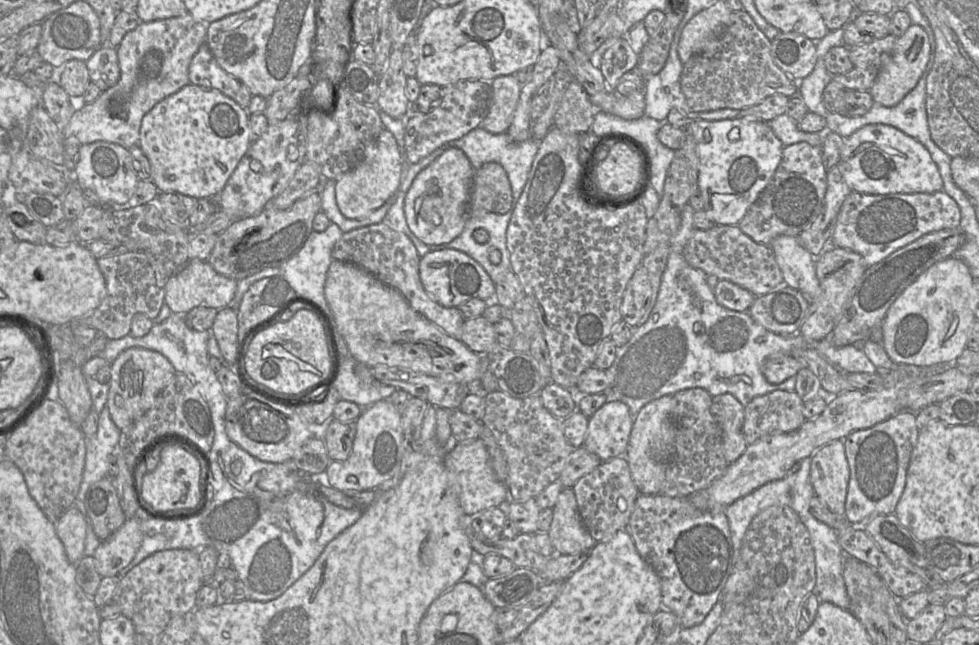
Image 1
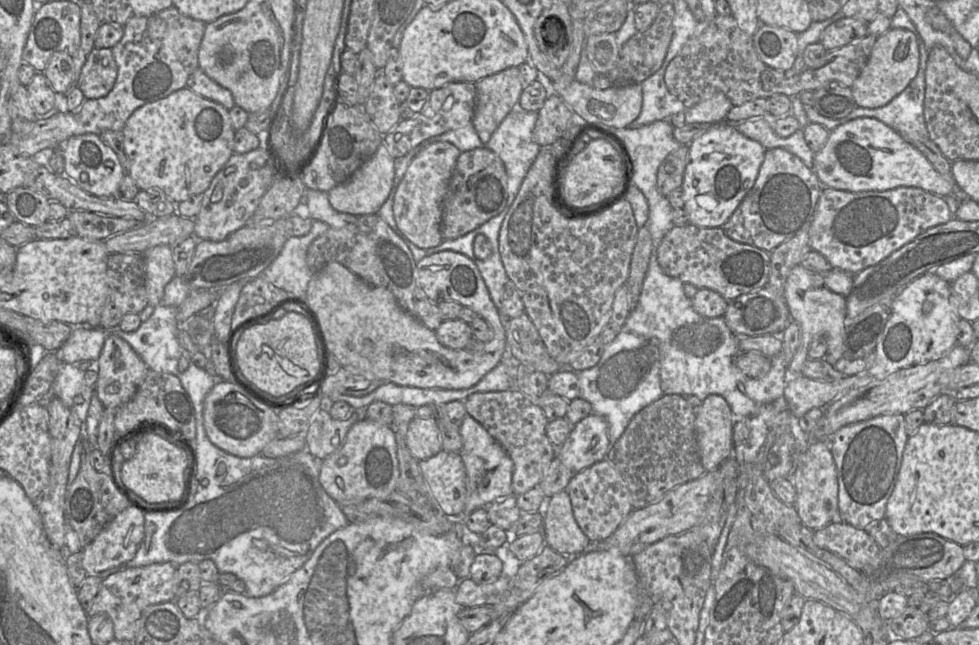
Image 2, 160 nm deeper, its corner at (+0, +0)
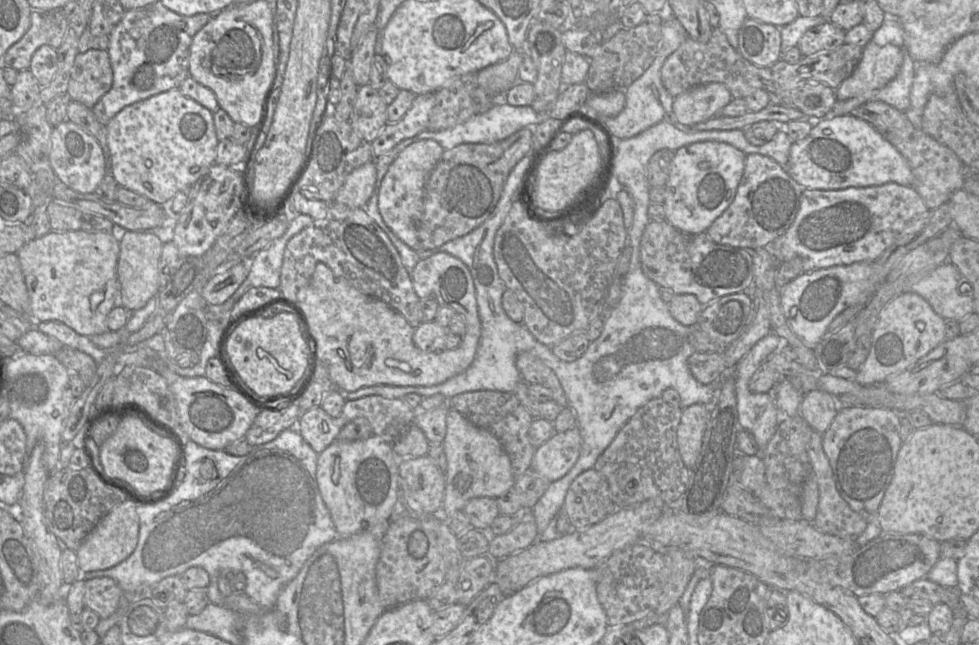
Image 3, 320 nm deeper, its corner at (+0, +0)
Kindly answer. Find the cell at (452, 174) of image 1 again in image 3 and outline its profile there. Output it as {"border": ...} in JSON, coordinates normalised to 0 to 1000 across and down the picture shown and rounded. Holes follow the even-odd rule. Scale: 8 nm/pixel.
{"border":[[[429,217],[416,226],[398,254],[386,291],[386,326],[400,360],[423,389],[431,389],[426,366],[426,341],[432,322],[435,281],[454,231],[443,217]]]}

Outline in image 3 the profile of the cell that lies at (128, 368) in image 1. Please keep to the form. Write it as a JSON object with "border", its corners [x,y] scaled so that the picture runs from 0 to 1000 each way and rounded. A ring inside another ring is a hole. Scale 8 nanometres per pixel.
{"border":[[[51,358],[23,380],[16,394],[30,456],[29,493],[36,499],[61,498],[87,521],[110,515],[109,490],[116,474],[123,473],[120,429],[122,360]]]}

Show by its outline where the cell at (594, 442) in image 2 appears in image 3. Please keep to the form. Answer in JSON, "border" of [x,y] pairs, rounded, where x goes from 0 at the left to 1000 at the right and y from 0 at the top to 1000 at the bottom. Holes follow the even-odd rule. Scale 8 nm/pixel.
{"border":[[[590,662],[567,670],[557,687],[547,695],[542,727],[561,747],[577,738],[588,718],[594,691]]]}

